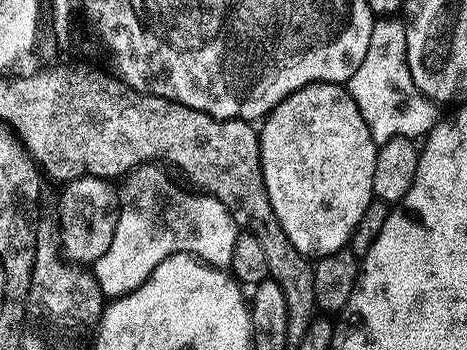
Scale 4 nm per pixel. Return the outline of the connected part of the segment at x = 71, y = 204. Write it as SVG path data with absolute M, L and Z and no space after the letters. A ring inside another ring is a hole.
M80 176L77 180L68 181L61 192L61 201L57 204L56 227L59 229L59 247L66 261L78 266L92 265L107 246L111 246L113 226L115 223L115 188L108 179L100 176Z

